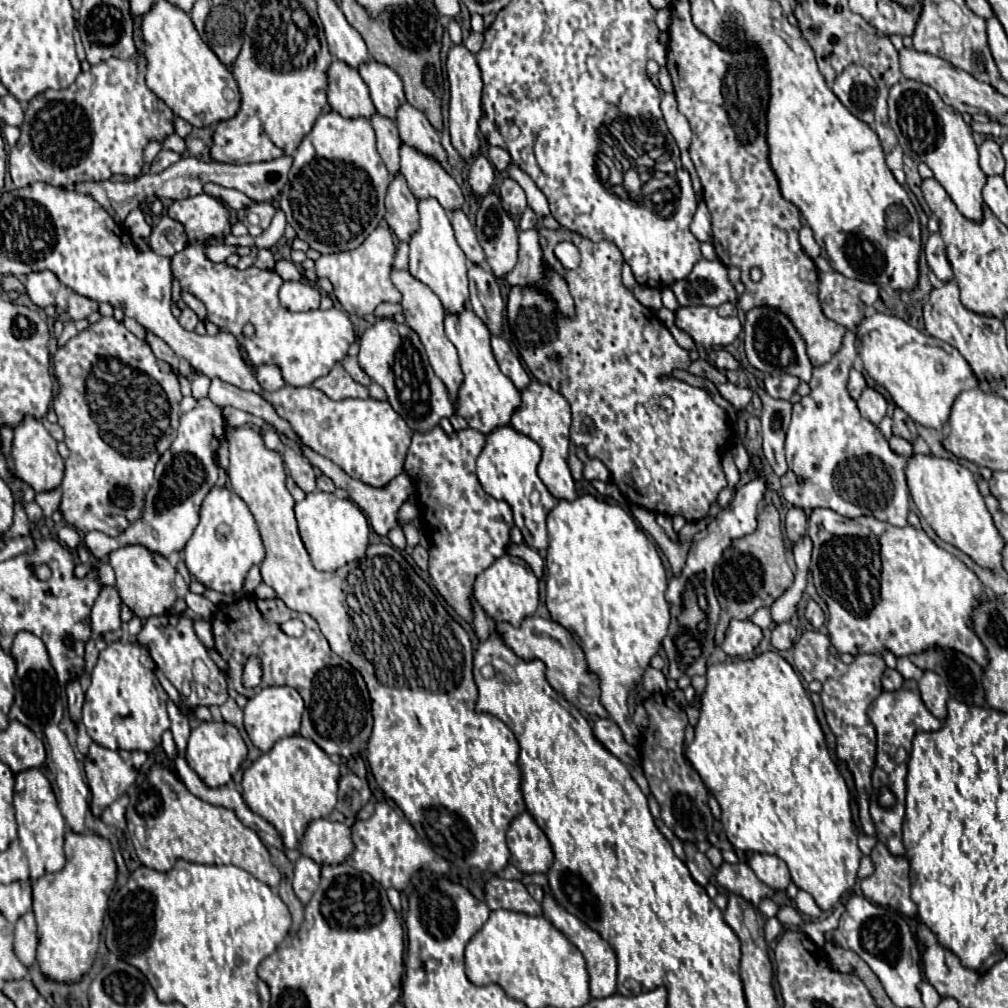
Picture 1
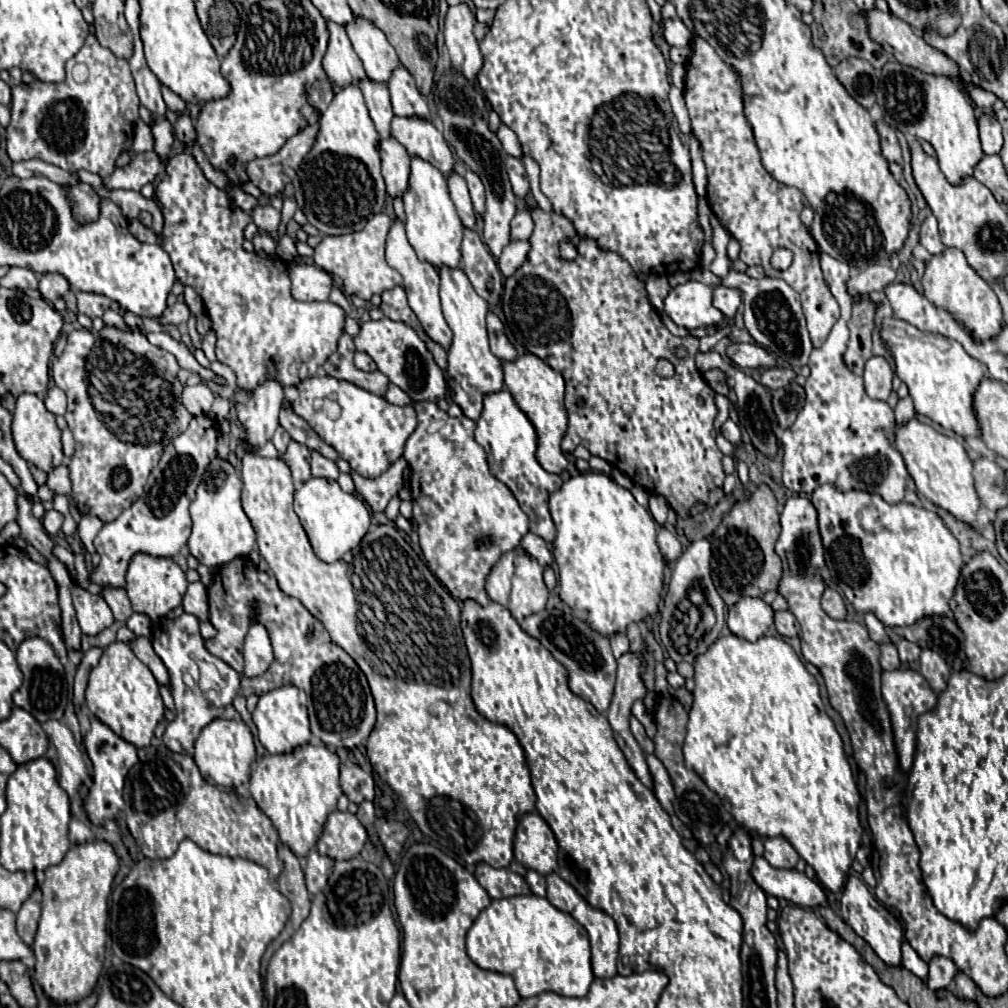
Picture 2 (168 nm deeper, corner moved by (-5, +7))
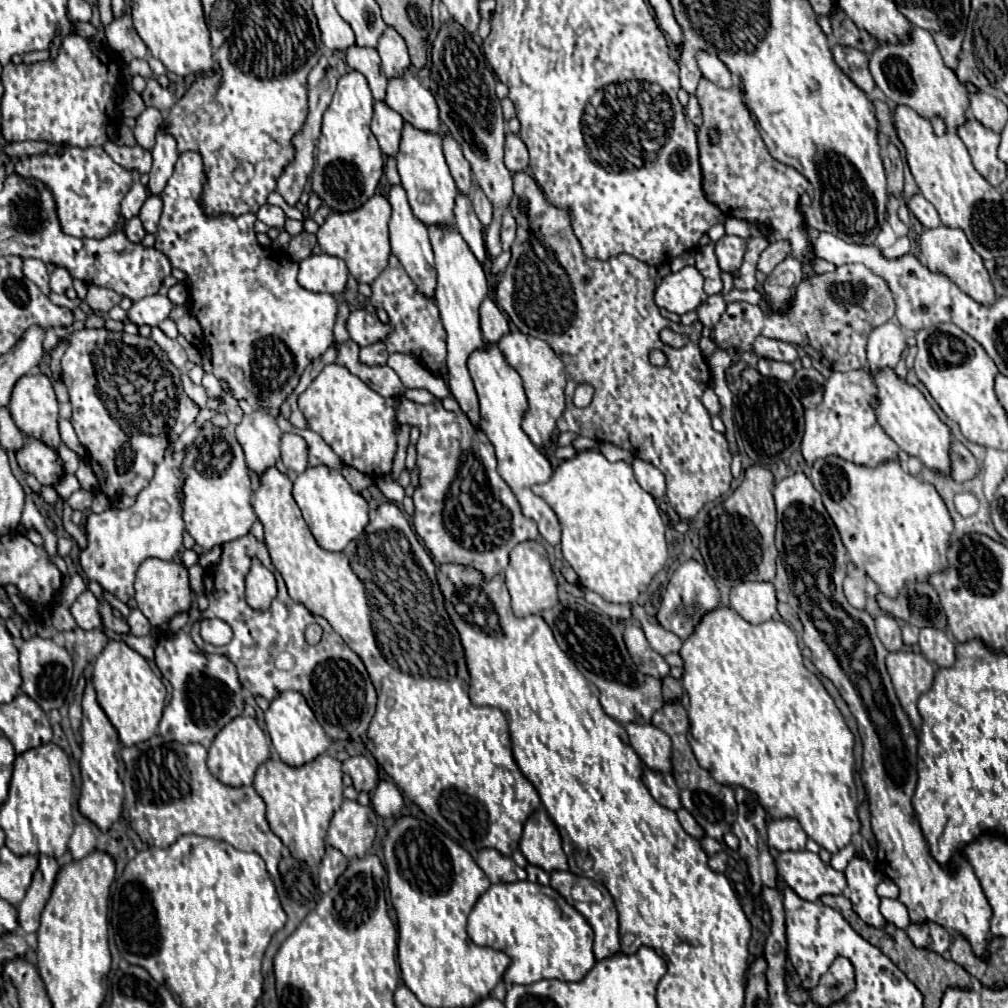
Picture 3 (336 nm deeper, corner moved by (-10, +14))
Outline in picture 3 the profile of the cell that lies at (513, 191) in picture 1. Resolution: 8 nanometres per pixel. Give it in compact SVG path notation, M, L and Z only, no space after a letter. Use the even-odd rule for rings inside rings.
M507 134L507 140L505 140L505 164L507 164L511 174L525 172L529 168L527 146L515 134Z

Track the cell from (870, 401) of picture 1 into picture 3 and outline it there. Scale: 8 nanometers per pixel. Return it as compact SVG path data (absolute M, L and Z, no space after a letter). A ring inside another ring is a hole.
M889 320L887 324L873 328L867 344L869 370L873 374L879 374L881 370L887 370L887 368L893 370L901 360L901 354L905 348L907 348L905 338L897 322Z

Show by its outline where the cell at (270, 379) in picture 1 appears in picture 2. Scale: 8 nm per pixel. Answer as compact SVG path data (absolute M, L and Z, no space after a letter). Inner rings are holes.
M266 381L262 383L248 403L236 403L238 421L242 423L246 445L250 449L260 449L266 441L272 439L278 427L278 411L282 407L284 391L280 383Z

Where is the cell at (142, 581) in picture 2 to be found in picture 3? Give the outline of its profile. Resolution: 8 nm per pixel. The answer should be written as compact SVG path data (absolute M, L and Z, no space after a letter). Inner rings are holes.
M147 558L135 574L135 600L137 600L139 610L147 616L147 620L155 628L163 626L177 612L189 610L189 606L191 606L191 588L189 588L187 568L177 560Z

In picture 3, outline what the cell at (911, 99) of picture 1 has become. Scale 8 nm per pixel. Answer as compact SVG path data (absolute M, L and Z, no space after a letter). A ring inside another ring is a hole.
M913 28L909 44L879 44L869 58L869 70L875 84L887 96L891 108L905 104L927 120L943 118L947 130L951 132L957 132L957 128L969 120L969 92L955 72L945 66L931 32Z

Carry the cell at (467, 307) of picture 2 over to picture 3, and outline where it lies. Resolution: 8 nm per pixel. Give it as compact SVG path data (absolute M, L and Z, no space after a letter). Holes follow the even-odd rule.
M429 228L431 246L435 252L435 270L437 270L437 308L447 332L447 382L449 390L459 402L461 410L469 416L473 424L479 424L479 402L473 380L467 370L467 358L475 350L485 350L487 342L479 326L479 306L487 298L487 276L481 264L475 260L473 252L467 248L465 240L453 228Z

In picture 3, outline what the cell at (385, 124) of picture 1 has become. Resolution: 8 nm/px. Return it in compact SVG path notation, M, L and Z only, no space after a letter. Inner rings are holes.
M351 46L345 54L349 68L361 72L367 78L369 88L373 92L373 100L383 102L387 94L387 78L383 76L379 54L373 48L359 48L359 46Z

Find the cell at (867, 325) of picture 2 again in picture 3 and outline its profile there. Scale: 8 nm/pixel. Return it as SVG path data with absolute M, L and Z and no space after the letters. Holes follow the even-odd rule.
M845 264L843 268L837 268L831 274L819 274L815 280L803 280L797 288L795 294L795 304L789 308L789 312L767 312L763 316L763 310L753 304L745 302L733 302L727 304L725 314L721 316L719 324L715 326L715 342L721 346L721 350L727 348L737 348L739 352L749 352L751 344L757 336L767 336L783 342L793 342L803 346L803 350L819 360L825 368L829 370L857 370L857 368L867 368L867 358L865 358L865 348L867 348L867 338L873 328L883 326L895 316L895 300L891 296L891 290L879 276L875 276L865 264Z

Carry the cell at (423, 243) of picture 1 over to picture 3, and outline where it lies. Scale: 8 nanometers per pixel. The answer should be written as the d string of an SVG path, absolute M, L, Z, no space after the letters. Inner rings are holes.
M405 124L403 140L397 156L397 168L399 168L401 184L407 192L413 216L425 226L447 226L447 228L453 226L455 198L459 192L455 188L455 182L451 180L449 168L441 152L441 136L421 132L411 124Z

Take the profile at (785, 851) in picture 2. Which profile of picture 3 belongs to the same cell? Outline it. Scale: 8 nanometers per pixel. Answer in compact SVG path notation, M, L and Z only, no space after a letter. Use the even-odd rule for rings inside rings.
M783 818L783 820L773 820L769 824L769 846L787 852L787 850L803 850L807 842L807 834L799 826L797 820Z

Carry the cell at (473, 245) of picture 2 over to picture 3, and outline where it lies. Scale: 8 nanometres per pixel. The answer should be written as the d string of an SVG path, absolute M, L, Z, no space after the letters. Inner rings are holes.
M459 194L457 200L455 200L455 226L457 226L459 234L463 236L463 240L469 244L475 258L481 264L485 264L489 260L489 256L487 256L487 250L485 250L483 226L481 226L479 218L473 212L471 200L467 196L463 196L463 194Z

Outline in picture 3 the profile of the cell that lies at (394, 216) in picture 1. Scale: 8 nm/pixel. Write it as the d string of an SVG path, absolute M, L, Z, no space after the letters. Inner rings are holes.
M375 102L371 130L381 146L381 152L385 156L397 158L401 134L403 134L403 118L397 112L393 112L385 102Z

